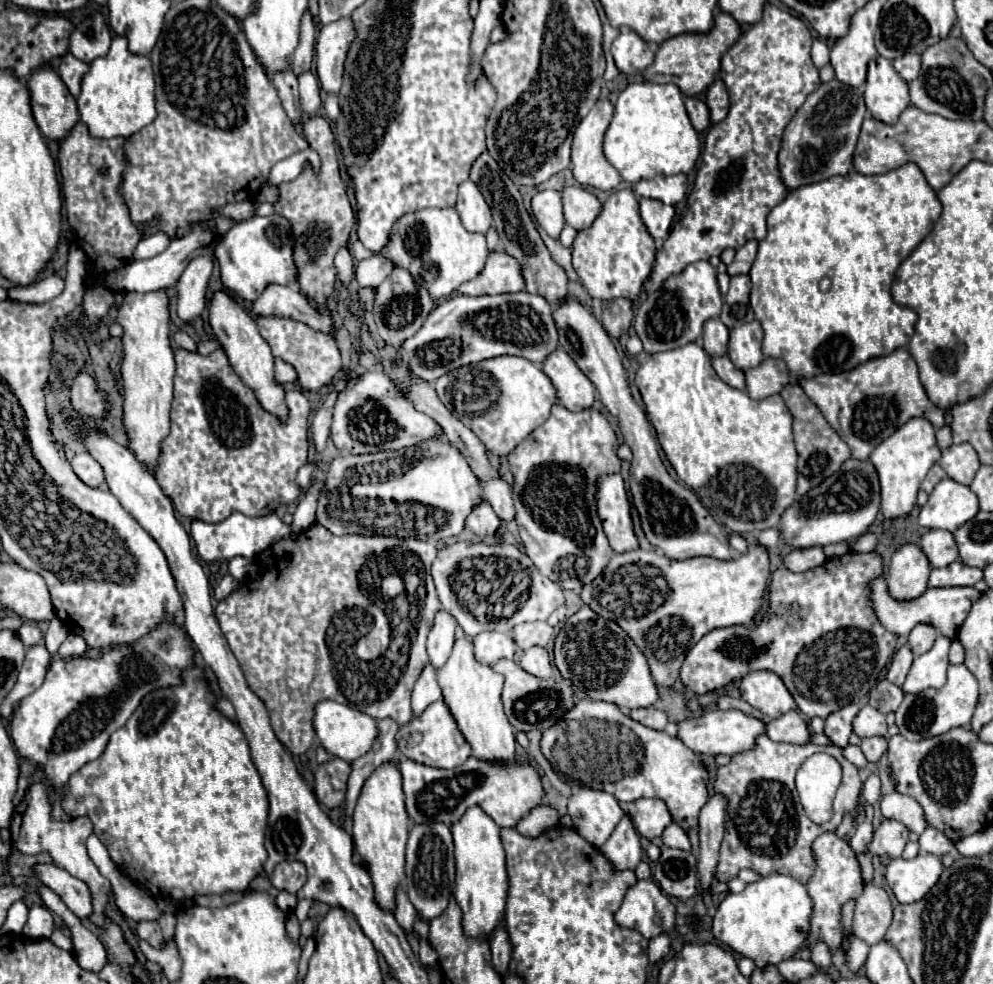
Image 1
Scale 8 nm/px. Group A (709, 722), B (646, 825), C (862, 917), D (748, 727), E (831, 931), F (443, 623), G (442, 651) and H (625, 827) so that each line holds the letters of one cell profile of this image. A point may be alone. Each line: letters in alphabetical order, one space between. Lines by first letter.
A D
B
C
E
F G
H

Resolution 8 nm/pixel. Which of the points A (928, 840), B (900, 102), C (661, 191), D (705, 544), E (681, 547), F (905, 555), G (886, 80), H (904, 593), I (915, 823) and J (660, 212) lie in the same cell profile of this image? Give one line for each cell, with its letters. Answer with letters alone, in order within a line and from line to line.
A
B G
C
D E
F H
I
J

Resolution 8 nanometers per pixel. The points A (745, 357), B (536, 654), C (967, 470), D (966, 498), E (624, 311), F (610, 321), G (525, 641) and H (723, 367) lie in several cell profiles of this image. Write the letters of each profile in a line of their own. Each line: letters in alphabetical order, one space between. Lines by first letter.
A
B
C
D
E F
G
H

